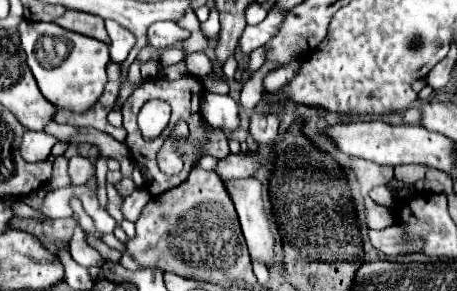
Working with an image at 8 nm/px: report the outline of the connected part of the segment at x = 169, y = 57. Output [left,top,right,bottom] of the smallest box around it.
[160,47,185,67]

